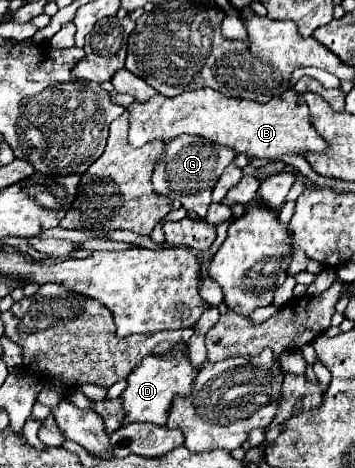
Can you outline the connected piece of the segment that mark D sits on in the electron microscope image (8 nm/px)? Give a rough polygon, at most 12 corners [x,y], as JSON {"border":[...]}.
{"border":[[177,348],[145,356],[121,392],[121,424],[167,422],[197,372]]}

